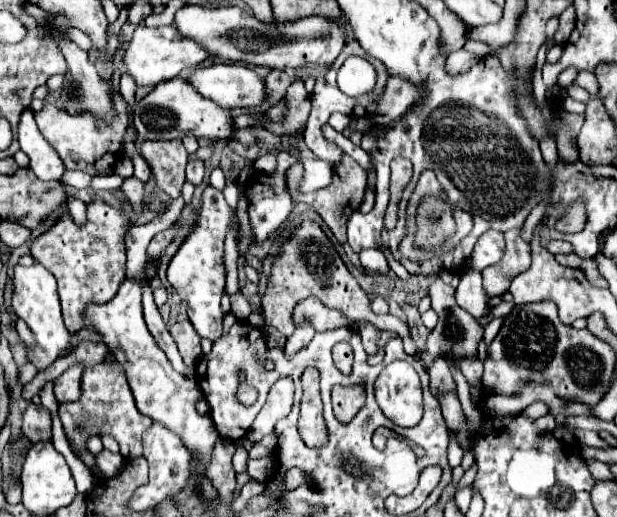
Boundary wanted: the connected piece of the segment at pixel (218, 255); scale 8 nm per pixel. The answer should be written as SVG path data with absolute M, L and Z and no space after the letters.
M206 186L202 192L202 206L198 210L196 226L190 230L190 234L180 244L178 252L168 264L168 282L172 288L180 294L182 300L188 302L188 318L194 324L196 332L202 338L218 340L222 336L222 316L220 310L220 298L224 290L224 238L232 230L236 234L236 240L240 240L240 220L236 208L230 208L224 200L222 192L214 186Z

